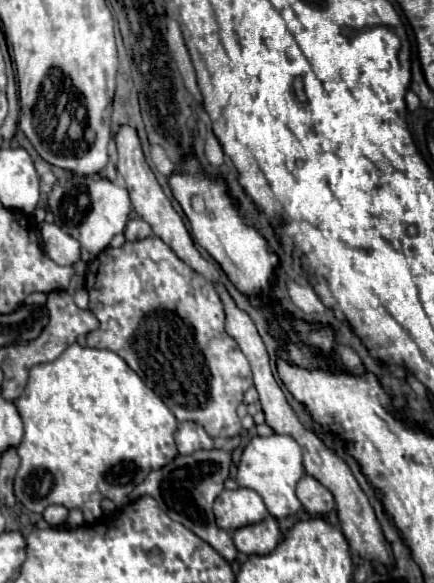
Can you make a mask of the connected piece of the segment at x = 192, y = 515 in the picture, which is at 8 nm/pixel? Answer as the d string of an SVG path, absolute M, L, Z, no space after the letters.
M197 450L189 456L177 456L173 462L163 466L157 472L151 472L133 492L131 500L139 496L153 496L159 504L159 508L175 522L181 522L187 526L193 534L203 538L207 544L211 544L227 562L233 562L237 556L237 548L233 544L233 538L229 532L215 526L213 518L213 502L223 492L223 482L229 476L231 466L231 452L227 450Z

